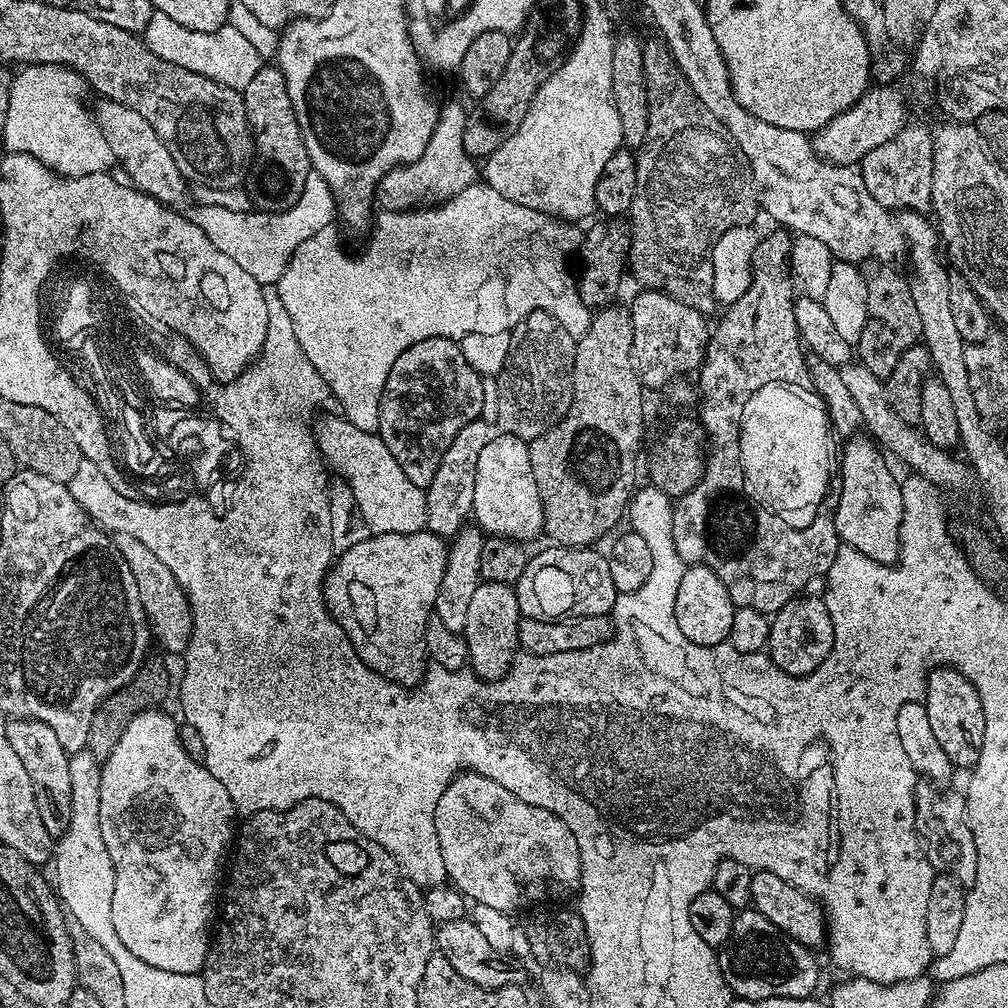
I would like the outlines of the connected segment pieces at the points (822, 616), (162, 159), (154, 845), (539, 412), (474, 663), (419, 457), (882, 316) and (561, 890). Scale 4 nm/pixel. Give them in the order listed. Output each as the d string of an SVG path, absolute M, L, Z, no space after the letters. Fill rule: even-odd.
M801 594L795 600L786 602L779 612L775 613L771 621L772 629L768 635L768 657L780 667L788 676L811 676L812 672L824 664L832 652L834 646L834 626L828 613L828 607L824 605L823 599L819 596Z
M105 98L99 103L101 104L94 108L94 115L108 143L111 159L129 172L131 183L140 191L159 200L161 204L180 206L176 204L183 202L184 195L189 195L190 188L184 185L187 184L186 178L174 162L172 150L163 144L153 127L137 110Z
M141 710L129 722L126 730L118 742L113 746L112 753L102 762L100 770L100 825L102 826L102 842L106 842L106 850L112 854L114 862L114 898L110 902L110 916L114 918L114 930L118 930L118 938L134 958L146 962L160 970L170 970L174 973L199 973L204 967L204 960L208 957L210 943L210 929L214 924L214 913L217 911L218 889L222 884L220 872L220 859L224 851L229 851L234 840L234 824L232 819L238 816L230 794L226 794L226 786L210 774L210 770L203 764L192 761L190 754L179 740L177 721L173 717L157 710Z
M546 312L531 313L515 326L508 358L495 381L496 420L501 433L531 442L560 423L560 411L572 395L576 341L554 316Z
M491 582L478 584L466 613L462 635L468 643L471 671L475 672L481 680L499 679L508 671L514 660L512 651L518 648L521 619L515 591L509 585Z
M426 338L422 342L414 342L402 354L398 354L398 362L390 370L380 392L380 431L379 435L390 446L390 454L402 466L406 478L414 482L414 486L427 489L434 482L434 474L438 474L438 466L454 438L471 420L481 419L480 411L484 408L484 384L482 376L470 366L461 345L454 340Z
M865 260L860 273L866 282L866 326L858 345L858 360L866 370L885 381L898 366L898 358L906 354L921 339L922 318L918 318L918 306L914 306L914 294L907 275L887 260Z
M464 770L449 780L434 810L434 830L442 850L442 862L446 862L448 880L469 901L516 914L519 908L527 904L556 902L559 896L580 891L580 851L576 835L568 829L564 819L539 804L522 802L522 798L502 786L499 780L486 778L480 772Z

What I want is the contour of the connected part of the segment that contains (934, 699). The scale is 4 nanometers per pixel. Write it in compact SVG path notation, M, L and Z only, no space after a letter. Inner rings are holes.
M940 666L929 671L926 677L926 707L930 718L930 730L934 730L934 738L938 738L942 750L946 750L946 758L957 769L971 769L978 762L978 754L982 750L982 730L986 726L986 717L982 710L980 696L976 687L971 684L955 667Z

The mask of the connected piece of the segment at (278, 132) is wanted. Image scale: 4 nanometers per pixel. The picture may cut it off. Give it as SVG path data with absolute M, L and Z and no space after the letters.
M262 66L258 74L243 88L248 124L252 127L254 156L260 160L260 181L254 189L254 204L267 213L279 213L294 206L302 194L312 163L302 139L302 130L290 102L286 78L279 66Z

